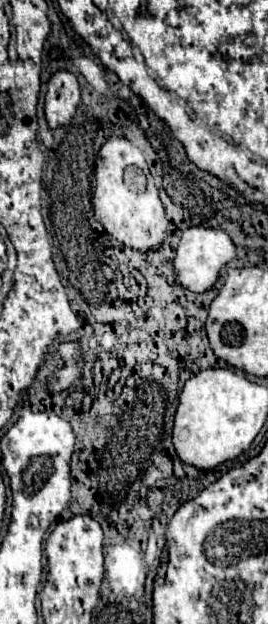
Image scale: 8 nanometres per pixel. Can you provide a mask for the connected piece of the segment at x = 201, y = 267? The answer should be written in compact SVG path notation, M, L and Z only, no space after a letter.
M190 227L182 233L176 259L174 259L174 269L176 269L178 281L186 289L194 293L204 293L216 283L216 279L220 277L220 271L234 259L236 259L236 247L226 231L212 229L212 227Z

